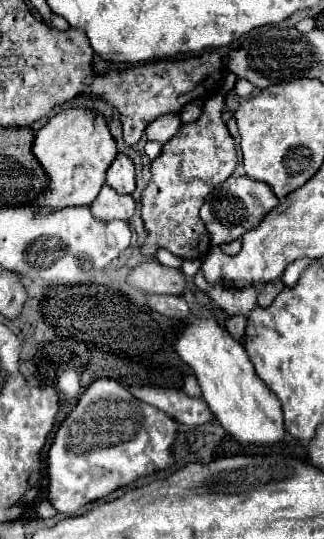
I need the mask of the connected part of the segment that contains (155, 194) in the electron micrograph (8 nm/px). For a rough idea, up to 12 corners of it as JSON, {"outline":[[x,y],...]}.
{"outline":[[211,97],[151,161],[143,257],[205,259],[199,209],[237,167]]}

